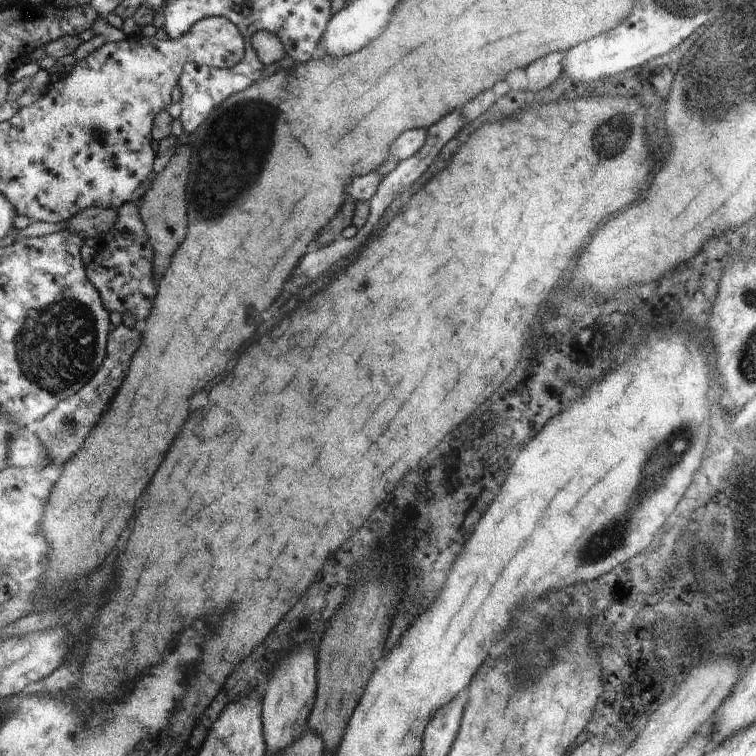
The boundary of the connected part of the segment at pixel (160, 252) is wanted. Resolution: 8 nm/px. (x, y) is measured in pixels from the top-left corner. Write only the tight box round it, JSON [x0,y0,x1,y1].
[138,146,188,276]

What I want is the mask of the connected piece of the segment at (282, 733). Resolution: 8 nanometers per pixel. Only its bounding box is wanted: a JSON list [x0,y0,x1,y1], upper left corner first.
[262,648,316,754]

